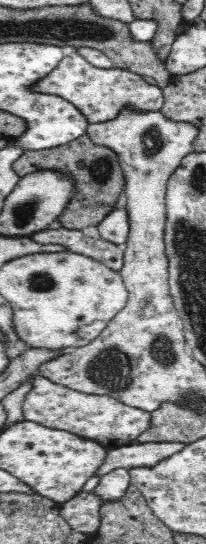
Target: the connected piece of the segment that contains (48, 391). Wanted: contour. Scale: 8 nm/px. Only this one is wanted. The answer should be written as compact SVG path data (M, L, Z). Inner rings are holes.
M35 372L31 379L32 389L24 399L22 408L25 421L35 422L49 429L59 429L74 433L83 439L96 441L110 448L123 447L135 443L138 436L147 432L152 425L148 410L135 409L107 395L94 395L57 386Z

